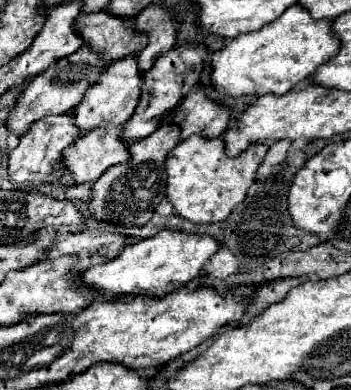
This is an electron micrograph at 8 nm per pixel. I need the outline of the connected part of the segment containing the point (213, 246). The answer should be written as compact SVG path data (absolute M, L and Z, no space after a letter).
M162 229L154 237L140 239L138 243L126 247L112 261L108 261L100 267L86 269L82 273L82 279L90 287L102 291L102 295L106 295L108 299L120 297L120 295L164 297L164 295L172 293L174 289L186 285L188 281L200 277L202 267L208 263L208 259L218 249L220 249L220 241L210 235Z

